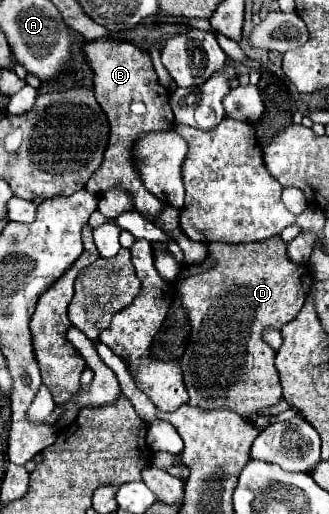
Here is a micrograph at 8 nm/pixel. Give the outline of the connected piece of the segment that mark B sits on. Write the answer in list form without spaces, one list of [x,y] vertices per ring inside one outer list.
[[[101,37],[95,41],[87,41],[85,57],[89,67],[93,69],[93,91],[97,101],[101,103],[101,109],[107,115],[107,121],[111,125],[111,137],[105,151],[105,159],[99,165],[99,169],[91,175],[85,189],[93,195],[103,195],[109,187],[123,187],[129,193],[133,193],[135,211],[141,215],[151,215],[153,219],[159,215],[159,211],[165,207],[155,195],[151,195],[139,175],[133,171],[133,143],[141,133],[149,131],[167,131],[173,127],[173,111],[169,107],[169,93],[159,83],[157,73],[153,69],[153,61],[147,51],[135,47],[127,41],[117,41],[111,37]]]

